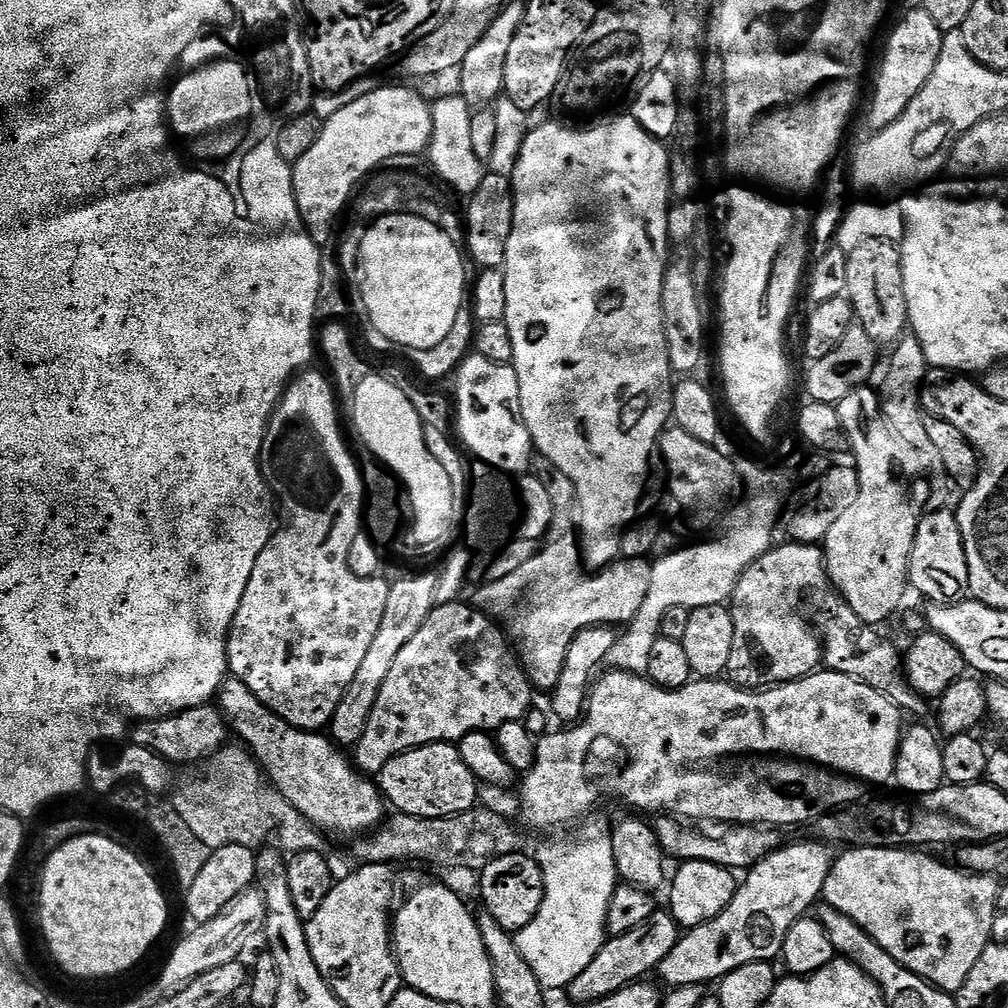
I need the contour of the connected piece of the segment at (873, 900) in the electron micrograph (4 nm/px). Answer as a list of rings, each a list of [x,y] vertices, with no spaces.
[[[852,846],[841,852],[844,853],[841,856],[839,853],[832,861],[832,869],[826,878],[826,886],[824,887],[823,903],[829,908],[846,914],[846,918],[850,918],[858,926],[862,926],[862,930],[866,930],[866,934],[870,934],[870,938],[874,938],[874,942],[878,942],[878,946],[882,946],[882,950],[886,950],[886,954],[890,954],[890,958],[897,960],[906,970],[918,974],[927,984],[933,984],[936,988],[941,988],[942,991],[949,994],[959,992],[961,986],[966,982],[966,978],[970,978],[970,970],[974,970],[978,958],[982,958],[982,950],[986,950],[993,939],[992,927],[996,924],[996,916],[998,917],[1001,881],[995,876],[980,876],[977,872],[965,872],[955,863],[943,864],[942,861],[927,856],[924,853],[927,851],[909,850],[904,846],[898,848]]]

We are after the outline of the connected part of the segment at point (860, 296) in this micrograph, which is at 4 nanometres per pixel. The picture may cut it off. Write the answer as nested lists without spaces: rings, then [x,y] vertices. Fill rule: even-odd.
[[[872,241],[863,248],[848,253],[846,264],[847,299],[855,312],[855,323],[870,334],[878,346],[895,345],[908,328],[905,288],[902,286],[902,266],[899,247],[889,241]]]

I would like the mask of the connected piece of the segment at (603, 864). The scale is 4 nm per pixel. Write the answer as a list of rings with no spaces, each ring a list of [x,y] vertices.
[[[596,818],[585,819],[575,829],[576,836],[569,840],[556,840],[545,846],[544,853],[539,853],[540,869],[544,875],[542,906],[538,914],[534,914],[534,922],[515,933],[516,945],[518,950],[522,950],[522,958],[526,958],[530,970],[534,970],[534,974],[539,976],[540,986],[545,990],[567,989],[568,984],[574,982],[574,978],[578,978],[578,974],[582,974],[582,970],[586,970],[590,962],[594,962],[594,954],[602,950],[606,939],[608,907],[618,883],[612,845],[612,824],[609,821],[592,819]]]

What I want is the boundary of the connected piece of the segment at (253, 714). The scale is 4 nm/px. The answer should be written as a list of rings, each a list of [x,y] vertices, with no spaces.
[[[235,678],[225,679],[218,693],[218,707],[228,721],[228,727],[233,733],[240,735],[239,743],[246,746],[247,751],[256,757],[256,763],[264,770],[270,783],[280,791],[282,798],[294,806],[317,828],[325,833],[337,832],[340,836],[360,838],[380,827],[385,819],[385,801],[382,799],[380,789],[372,784],[367,775],[356,767],[351,759],[343,756],[341,749],[327,735],[320,732],[306,732],[303,728],[290,726],[278,714],[268,709],[241,680]]]

